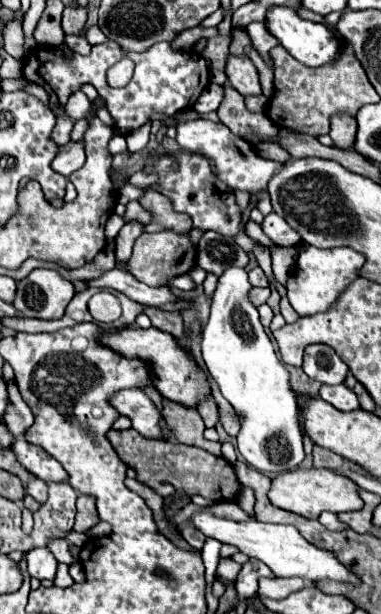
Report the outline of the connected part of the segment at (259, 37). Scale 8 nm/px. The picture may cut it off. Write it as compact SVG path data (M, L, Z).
M251 23L251 25L247 25L247 31L249 31L249 35L251 35L251 45L259 51L259 55L261 55L269 65L273 65L271 59L269 59L269 51L271 51L277 43L275 43L275 37L273 37L273 35L267 35L265 23Z

